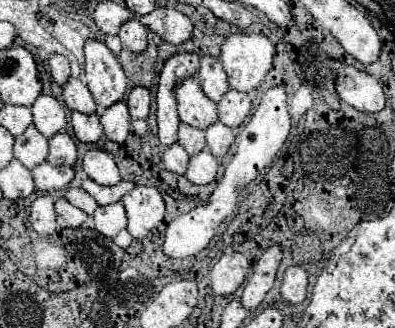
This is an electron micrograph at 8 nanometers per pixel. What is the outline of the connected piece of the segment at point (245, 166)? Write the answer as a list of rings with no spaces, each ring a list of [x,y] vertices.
[[[271,87],[269,91],[265,91],[255,115],[251,117],[251,121],[239,133],[237,149],[235,149],[235,153],[233,153],[233,157],[231,157],[231,161],[229,161],[229,165],[223,173],[223,179],[219,181],[219,185],[211,193],[211,197],[203,205],[191,209],[189,213],[183,213],[183,215],[175,217],[167,225],[165,243],[163,243],[163,251],[165,251],[167,257],[185,259],[185,257],[197,255],[199,251],[203,251],[209,245],[209,241],[213,239],[215,229],[219,227],[219,223],[235,211],[239,191],[245,185],[249,185],[261,173],[261,169],[267,167],[275,159],[277,151],[283,147],[283,143],[289,135],[289,129],[291,129],[291,117],[287,113],[285,89],[283,87]]]

